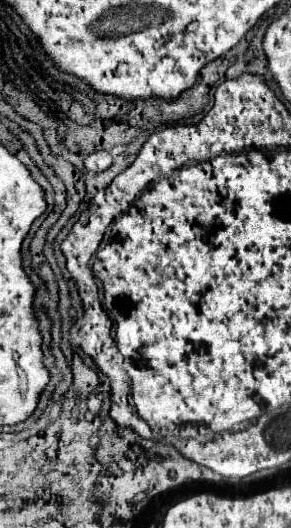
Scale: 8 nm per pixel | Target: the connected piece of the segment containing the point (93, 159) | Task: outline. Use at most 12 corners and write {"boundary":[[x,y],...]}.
{"boundary":[[109,151],[87,155],[85,167],[93,173],[105,171],[113,157]]}

